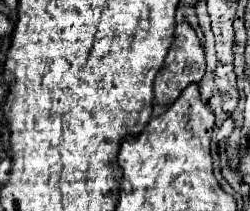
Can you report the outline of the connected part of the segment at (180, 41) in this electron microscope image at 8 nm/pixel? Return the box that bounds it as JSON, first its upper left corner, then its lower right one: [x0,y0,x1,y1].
[152,20,206,116]

